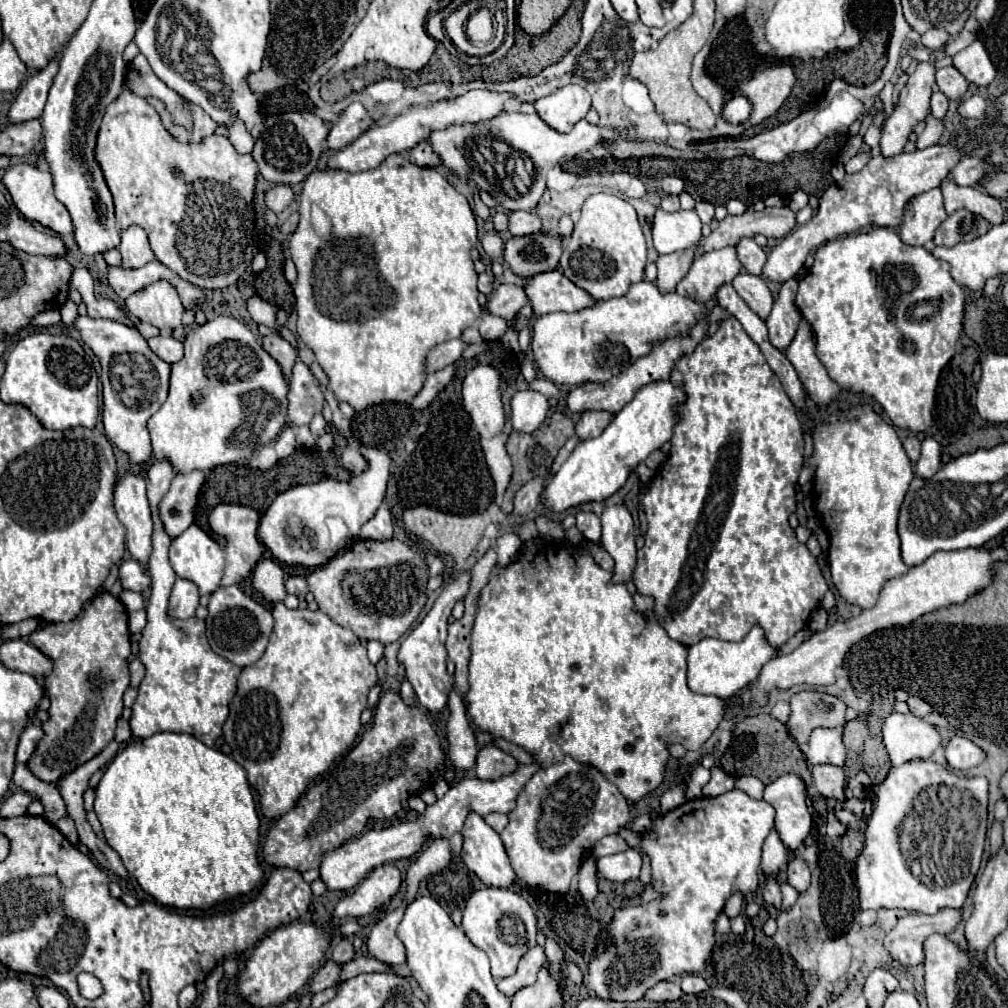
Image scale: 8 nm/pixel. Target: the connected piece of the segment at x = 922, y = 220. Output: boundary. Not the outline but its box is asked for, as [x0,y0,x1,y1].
[899,188,947,246]

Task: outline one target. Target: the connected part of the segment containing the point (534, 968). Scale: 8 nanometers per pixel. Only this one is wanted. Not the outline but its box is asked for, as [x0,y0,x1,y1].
[497,946,545,996]

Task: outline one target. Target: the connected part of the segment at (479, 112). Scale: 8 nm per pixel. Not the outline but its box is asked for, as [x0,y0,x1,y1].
[327,90,515,172]

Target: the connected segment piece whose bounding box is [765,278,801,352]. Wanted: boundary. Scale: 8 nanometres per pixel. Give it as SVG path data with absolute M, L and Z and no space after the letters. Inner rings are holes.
M791 278L781 286L773 310L765 322L769 328L769 342L781 352L785 352L787 346L791 344L801 320L801 314L795 306L795 294L797 294L797 280Z

